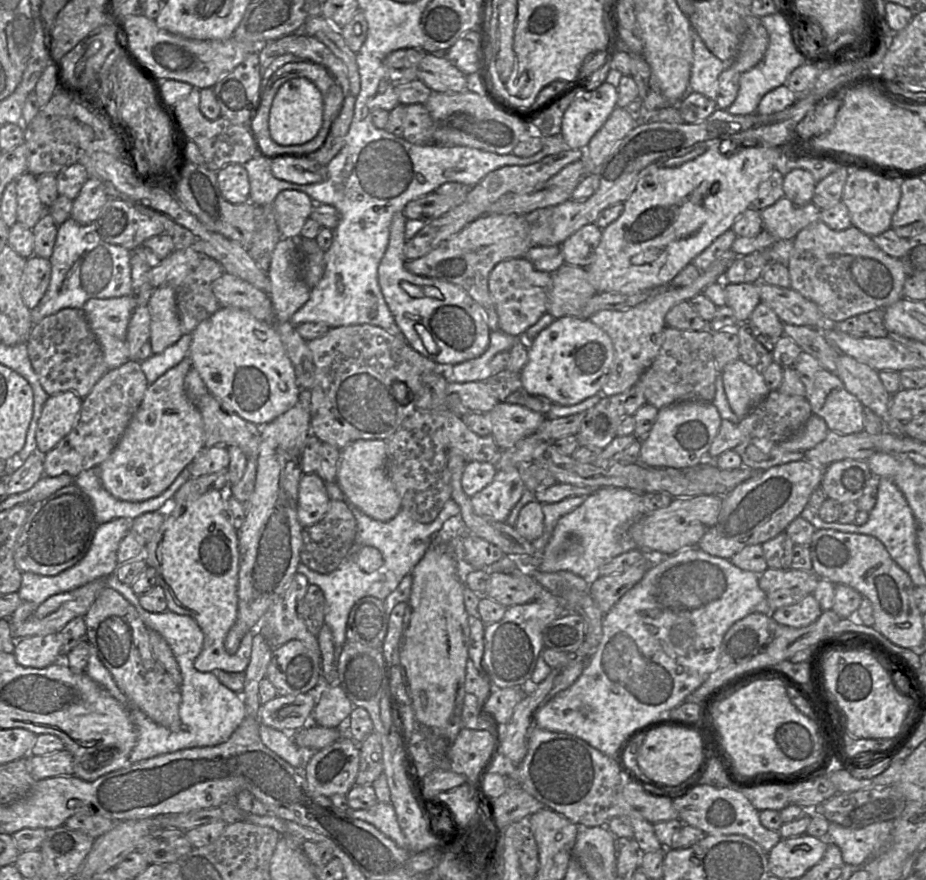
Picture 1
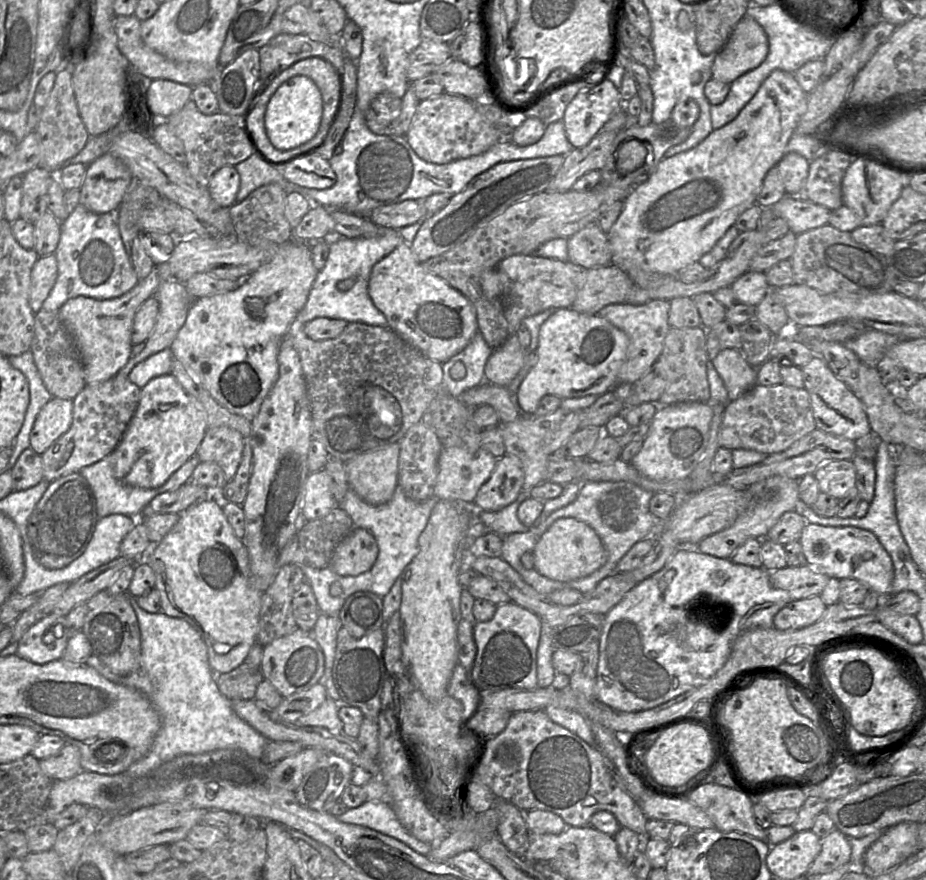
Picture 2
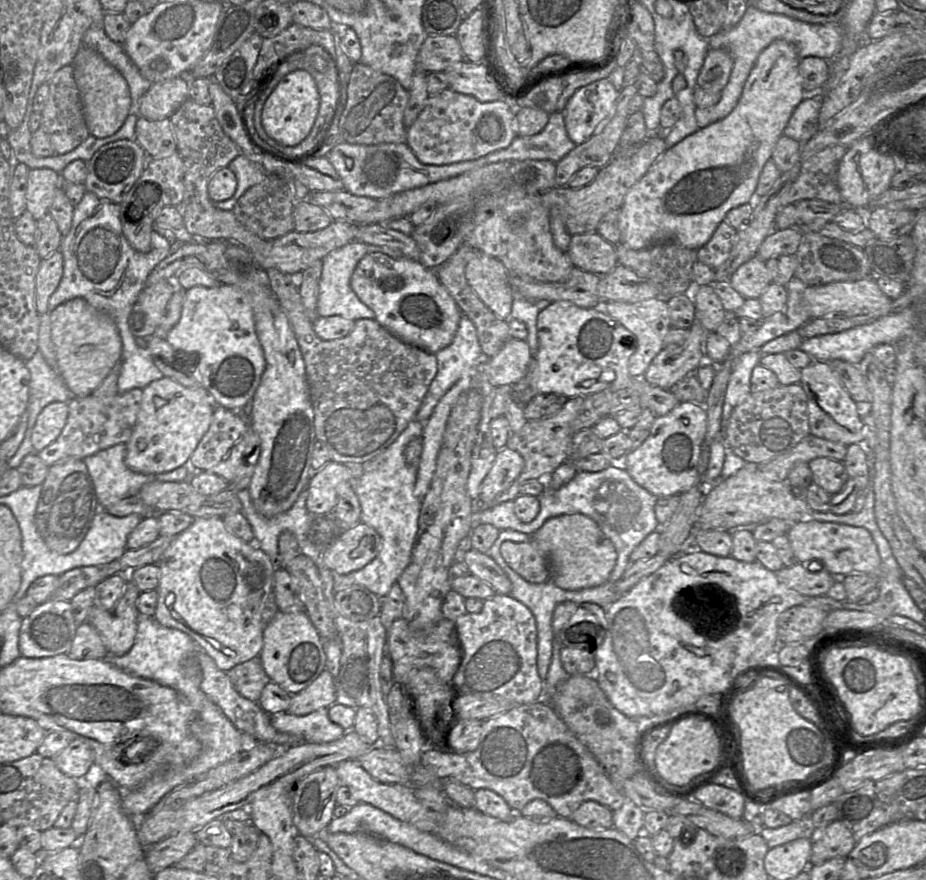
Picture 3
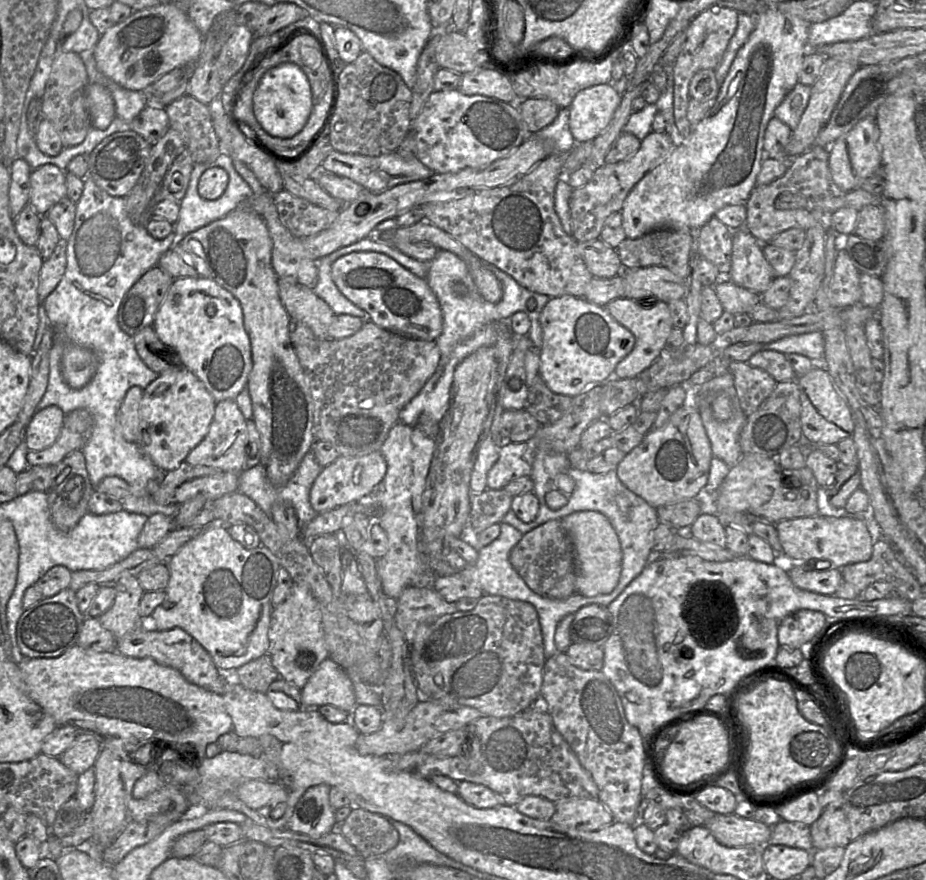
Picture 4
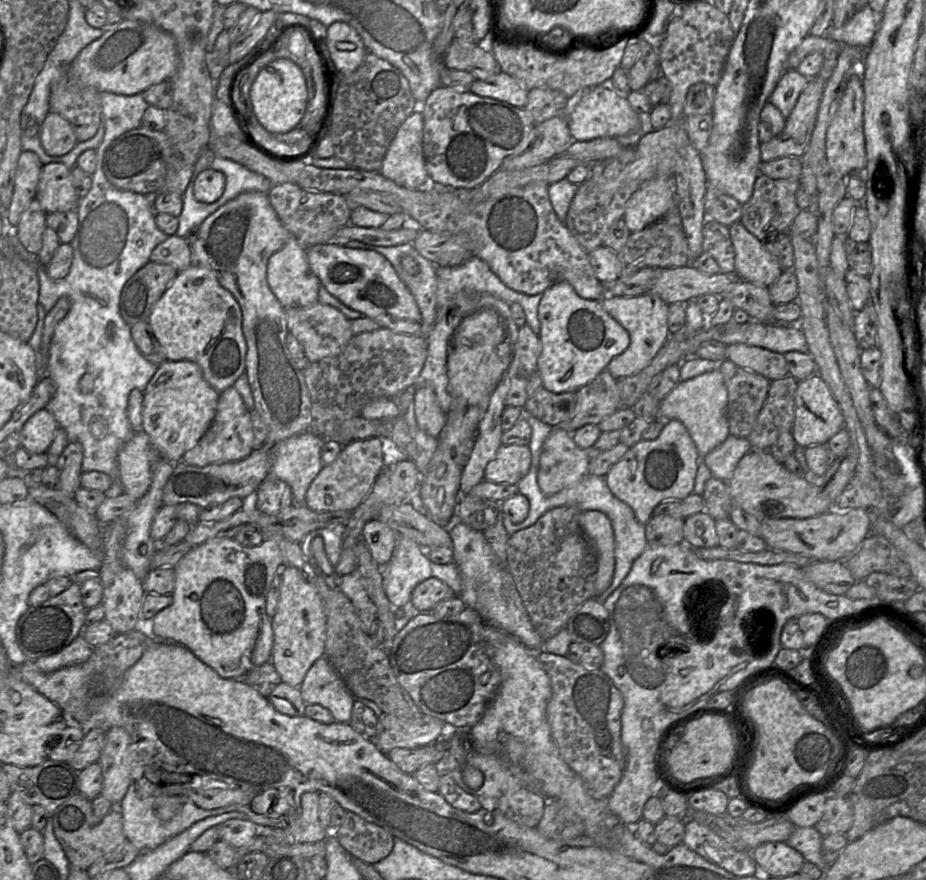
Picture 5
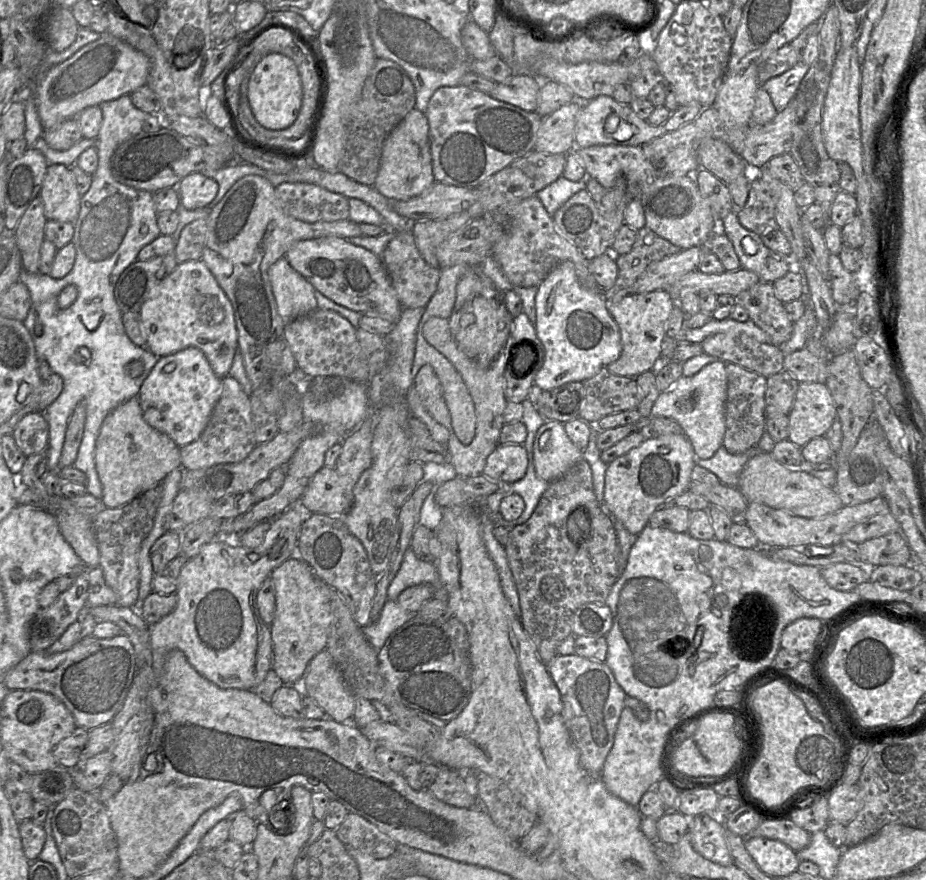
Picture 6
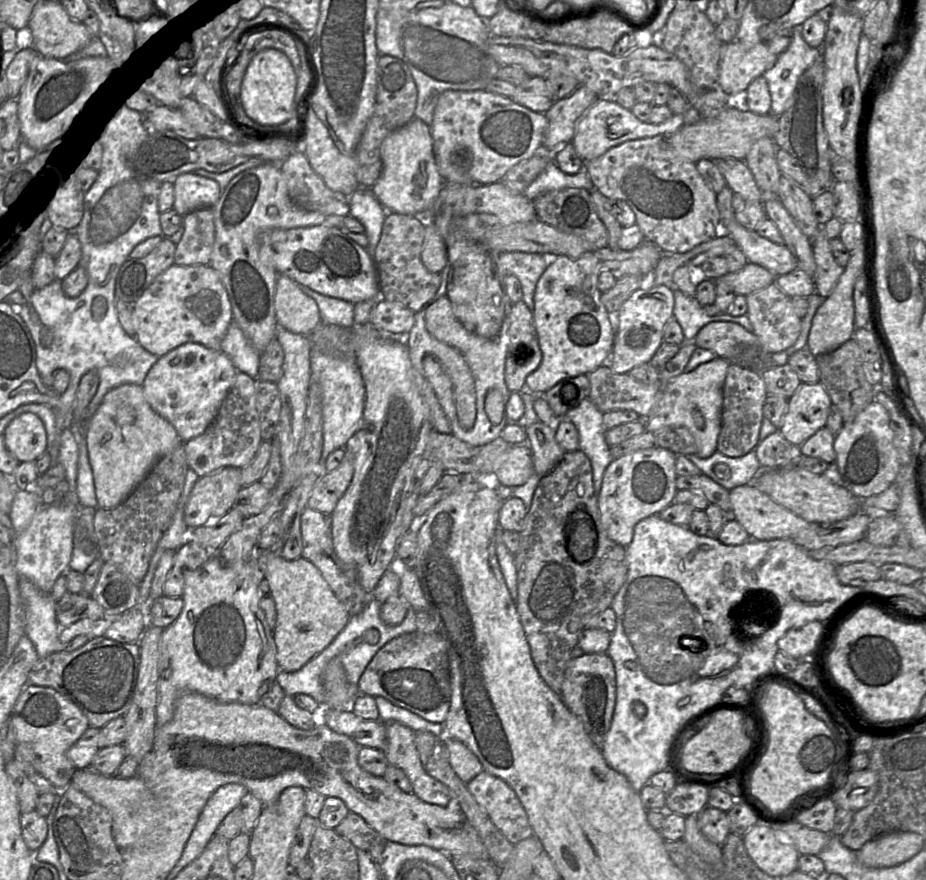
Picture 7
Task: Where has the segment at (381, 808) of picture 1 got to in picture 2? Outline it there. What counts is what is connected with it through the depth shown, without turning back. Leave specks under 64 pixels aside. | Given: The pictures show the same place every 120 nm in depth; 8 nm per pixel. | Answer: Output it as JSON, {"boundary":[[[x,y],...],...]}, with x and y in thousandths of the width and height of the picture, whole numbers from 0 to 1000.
{"boundary":[[[397,909],[390,916],[375,922],[365,932],[384,936],[428,952],[447,967],[464,974],[465,959],[448,952],[431,933],[420,910]]]}

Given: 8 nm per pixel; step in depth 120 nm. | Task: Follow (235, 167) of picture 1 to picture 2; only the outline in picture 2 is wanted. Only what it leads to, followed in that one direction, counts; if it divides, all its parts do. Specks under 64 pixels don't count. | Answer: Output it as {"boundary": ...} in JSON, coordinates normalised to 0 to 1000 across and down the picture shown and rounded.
{"boundary":[[[244,188],[235,192],[225,210],[229,226],[240,235],[254,232],[259,214],[259,199],[254,189]]]}

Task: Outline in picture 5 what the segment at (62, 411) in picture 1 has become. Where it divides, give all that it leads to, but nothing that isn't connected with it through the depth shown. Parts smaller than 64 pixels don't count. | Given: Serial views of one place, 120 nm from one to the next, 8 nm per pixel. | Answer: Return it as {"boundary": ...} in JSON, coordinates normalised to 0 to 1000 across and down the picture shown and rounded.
{"boundary":[[[50,464],[44,465],[26,482],[23,507],[33,515],[49,515],[56,505],[63,486],[58,472]]]}

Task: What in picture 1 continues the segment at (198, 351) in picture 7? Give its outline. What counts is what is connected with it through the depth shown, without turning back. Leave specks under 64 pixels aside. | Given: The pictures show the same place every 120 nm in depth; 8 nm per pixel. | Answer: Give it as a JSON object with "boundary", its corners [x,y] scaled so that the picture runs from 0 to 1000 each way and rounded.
{"boundary":[[[202,403],[160,438],[126,506],[106,528],[109,550],[122,565],[151,570],[173,563],[219,511],[218,473],[199,441],[200,427],[206,418]]]}

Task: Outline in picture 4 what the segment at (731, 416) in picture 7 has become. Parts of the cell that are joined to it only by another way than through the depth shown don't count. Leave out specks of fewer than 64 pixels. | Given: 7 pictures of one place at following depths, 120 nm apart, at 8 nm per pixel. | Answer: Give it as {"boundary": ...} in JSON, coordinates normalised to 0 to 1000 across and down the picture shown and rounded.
{"boundary":[[[787,410],[786,423],[792,426],[799,463],[806,473],[819,465],[839,436],[827,422],[810,416],[807,411]]]}

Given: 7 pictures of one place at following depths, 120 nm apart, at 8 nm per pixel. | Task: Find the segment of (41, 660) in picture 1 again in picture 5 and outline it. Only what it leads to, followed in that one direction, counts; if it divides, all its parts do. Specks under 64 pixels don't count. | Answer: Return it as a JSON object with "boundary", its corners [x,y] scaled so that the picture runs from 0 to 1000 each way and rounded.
{"boundary":[[[78,661],[68,673],[46,685],[32,689],[18,710],[18,728],[31,750],[62,742],[72,735],[92,713],[93,691],[89,684],[87,664]]]}

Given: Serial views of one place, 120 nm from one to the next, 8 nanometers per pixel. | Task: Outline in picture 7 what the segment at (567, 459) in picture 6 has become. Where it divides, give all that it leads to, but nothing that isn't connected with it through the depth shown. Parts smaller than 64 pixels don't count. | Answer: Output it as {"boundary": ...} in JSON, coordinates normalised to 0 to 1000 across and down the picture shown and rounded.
{"boundary":[[[579,480],[566,485],[570,506],[575,515],[578,538],[589,541],[606,524],[610,511],[599,499],[600,489],[586,480]]]}

